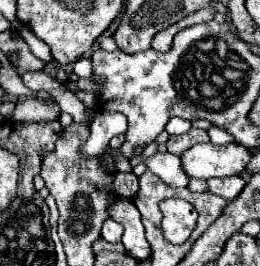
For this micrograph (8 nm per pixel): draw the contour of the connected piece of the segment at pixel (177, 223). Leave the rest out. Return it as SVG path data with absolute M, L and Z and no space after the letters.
M169 199L169 207L163 211L163 235L171 243L185 243L197 227L197 211L191 203L181 199Z

